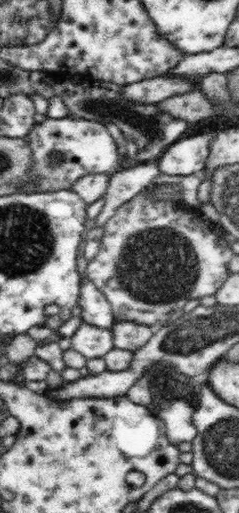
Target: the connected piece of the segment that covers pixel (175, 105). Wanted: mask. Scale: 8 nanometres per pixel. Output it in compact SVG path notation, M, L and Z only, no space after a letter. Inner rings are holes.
M191 91L191 93L169 97L169 99L158 101L156 107L187 122L196 122L216 115L214 111L216 107L201 91Z

